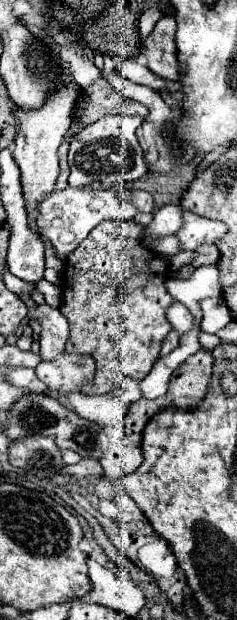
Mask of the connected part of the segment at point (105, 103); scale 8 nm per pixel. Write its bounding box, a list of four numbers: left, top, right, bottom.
[83,79,149,127]

